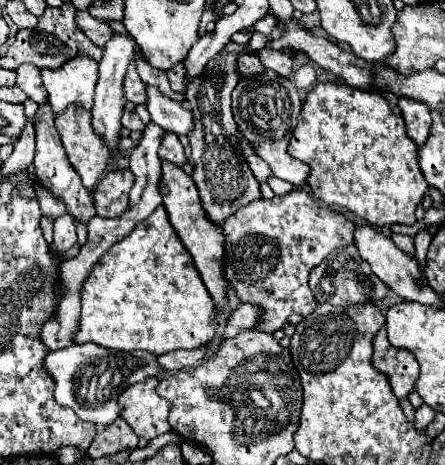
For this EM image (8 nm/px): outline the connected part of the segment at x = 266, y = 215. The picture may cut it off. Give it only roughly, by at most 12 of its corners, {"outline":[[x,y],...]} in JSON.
{"outline":[[302,188],[224,222],[224,280],[274,334],[354,228]]}

